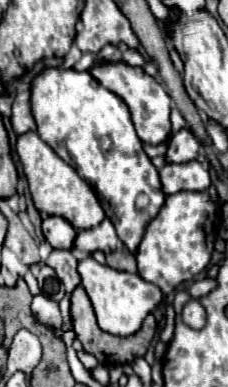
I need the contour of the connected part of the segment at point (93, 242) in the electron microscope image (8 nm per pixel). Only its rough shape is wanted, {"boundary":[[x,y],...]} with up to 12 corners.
{"boundary":[[111,220],[79,232],[73,248],[109,254],[119,244]]}

